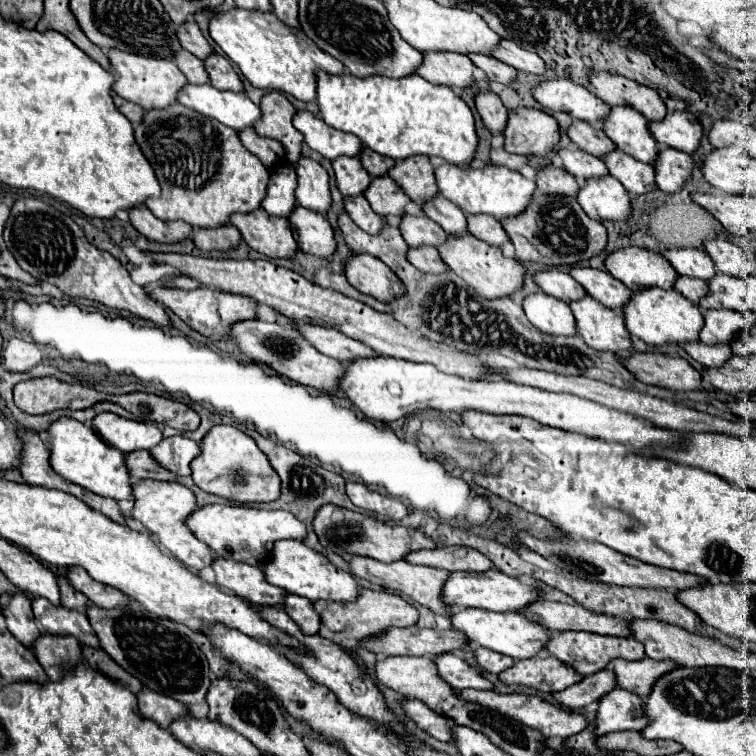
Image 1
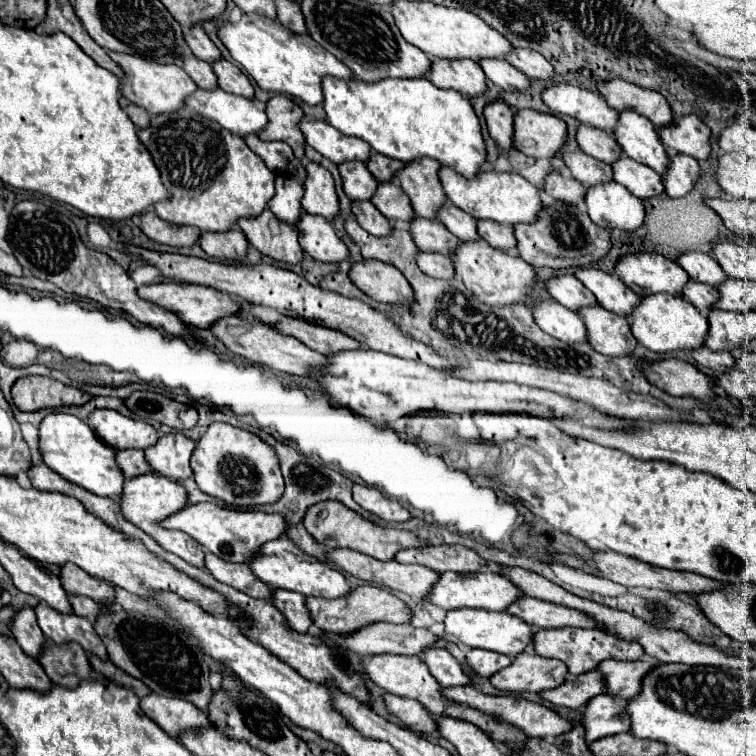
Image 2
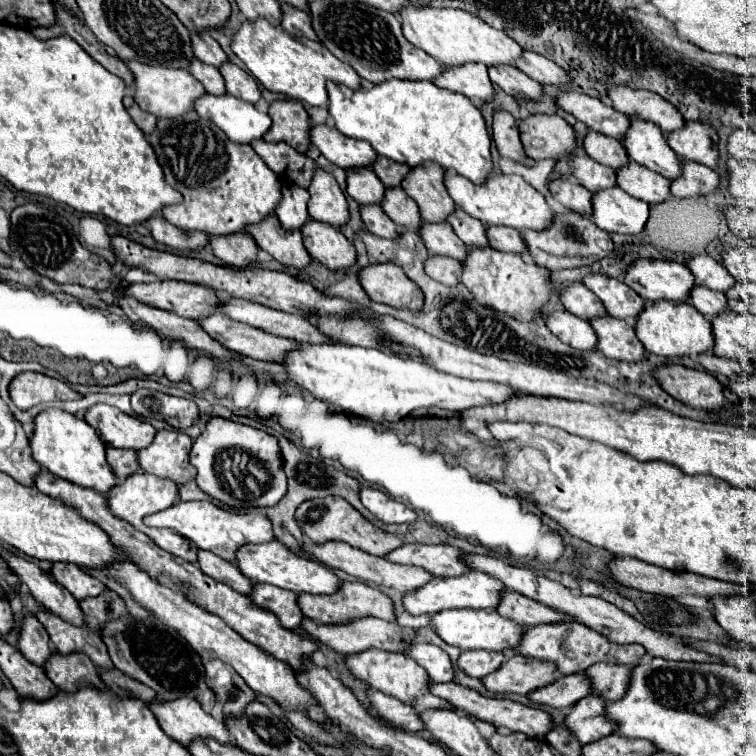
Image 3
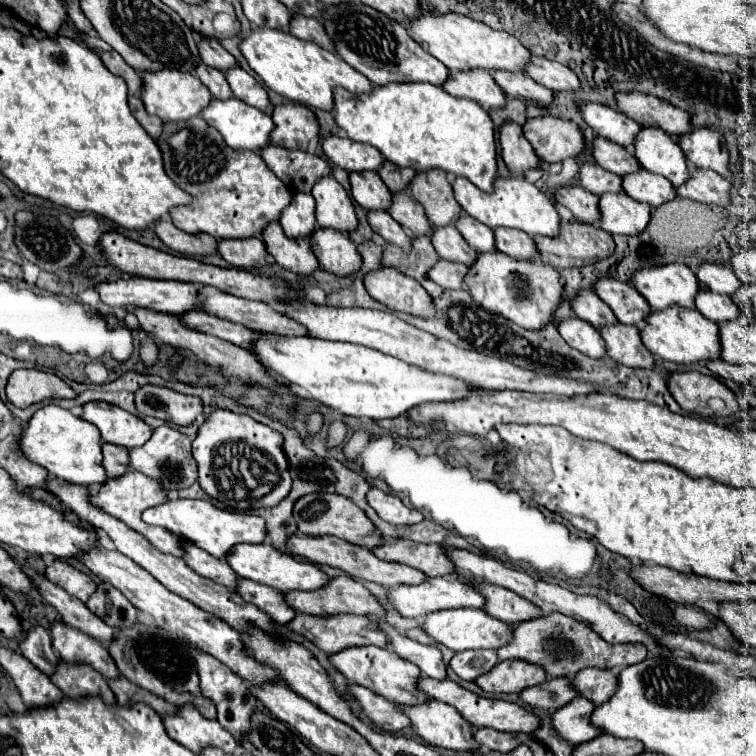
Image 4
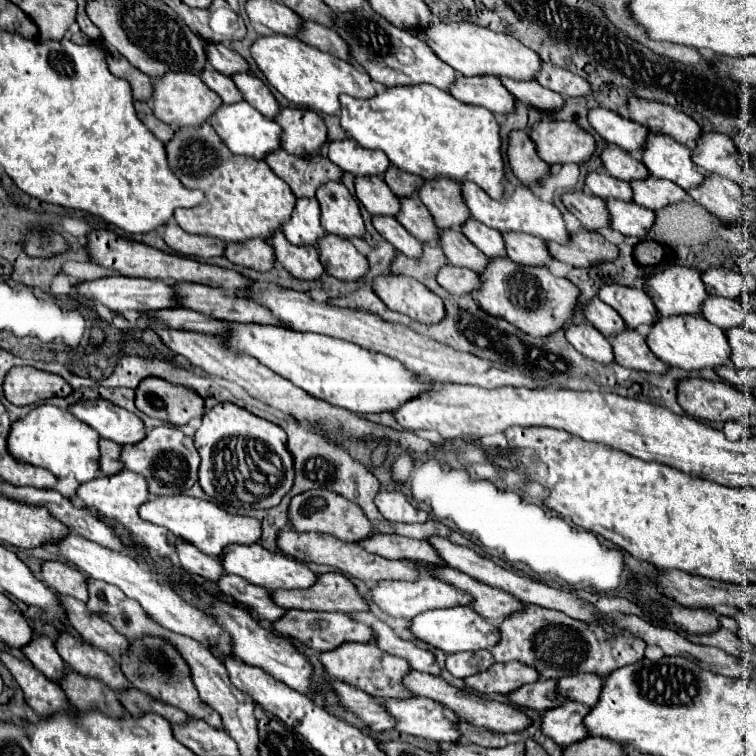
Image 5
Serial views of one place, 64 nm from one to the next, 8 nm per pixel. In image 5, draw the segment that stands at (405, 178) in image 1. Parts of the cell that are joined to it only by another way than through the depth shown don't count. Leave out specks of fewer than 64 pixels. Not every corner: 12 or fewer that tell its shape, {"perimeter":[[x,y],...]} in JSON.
{"perimeter":[[424,180],[418,198],[440,230],[462,226],[468,206],[454,180]]}

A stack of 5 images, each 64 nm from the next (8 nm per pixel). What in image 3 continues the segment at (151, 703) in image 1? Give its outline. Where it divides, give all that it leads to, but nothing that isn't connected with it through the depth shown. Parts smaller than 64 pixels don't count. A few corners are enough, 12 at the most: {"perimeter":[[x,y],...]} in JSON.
{"perimeter":[[194,698],[152,702],[160,728],[182,746],[230,742],[224,722]]}

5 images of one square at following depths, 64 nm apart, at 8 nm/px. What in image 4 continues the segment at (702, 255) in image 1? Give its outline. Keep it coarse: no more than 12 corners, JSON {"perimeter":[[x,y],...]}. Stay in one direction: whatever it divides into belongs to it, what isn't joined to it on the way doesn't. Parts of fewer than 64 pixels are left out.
{"perimeter":[[698,264],[702,290],[732,296],[740,280],[730,266]]}

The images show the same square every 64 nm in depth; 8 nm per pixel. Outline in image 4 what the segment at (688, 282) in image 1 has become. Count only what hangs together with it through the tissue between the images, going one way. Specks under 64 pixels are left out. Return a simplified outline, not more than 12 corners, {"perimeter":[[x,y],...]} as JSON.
{"perimeter":[[698,290],[696,310],[712,322],[734,320],[730,296]]}

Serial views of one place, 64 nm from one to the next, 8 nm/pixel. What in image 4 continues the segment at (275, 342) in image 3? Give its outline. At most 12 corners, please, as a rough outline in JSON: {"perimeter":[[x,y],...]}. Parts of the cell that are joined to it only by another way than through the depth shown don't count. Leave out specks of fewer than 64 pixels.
{"perimeter":[[204,310],[180,320],[204,334],[252,352],[254,330]]}

